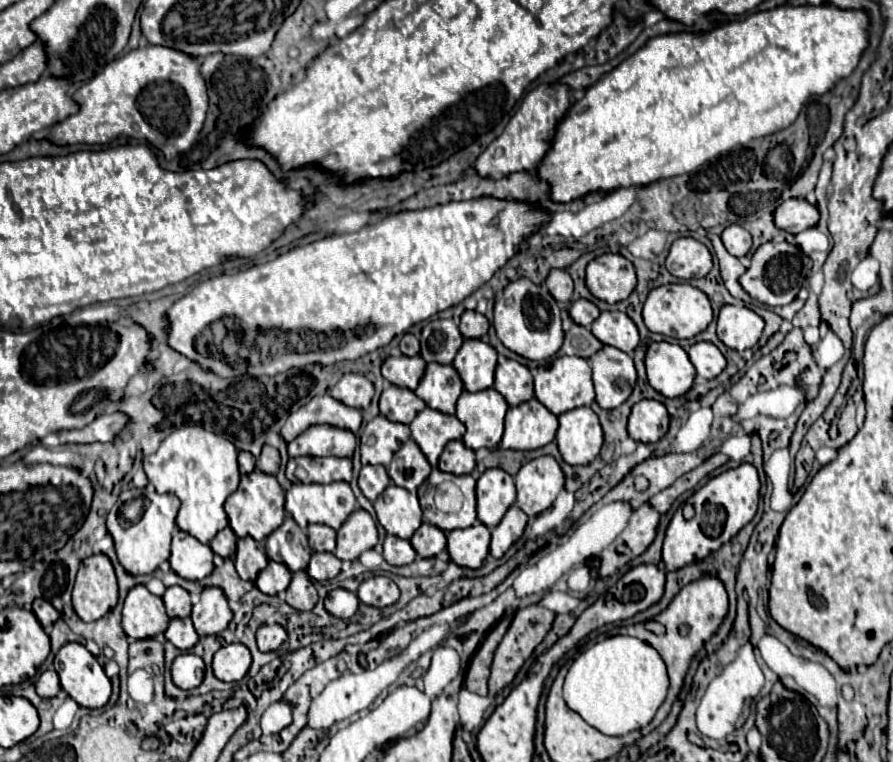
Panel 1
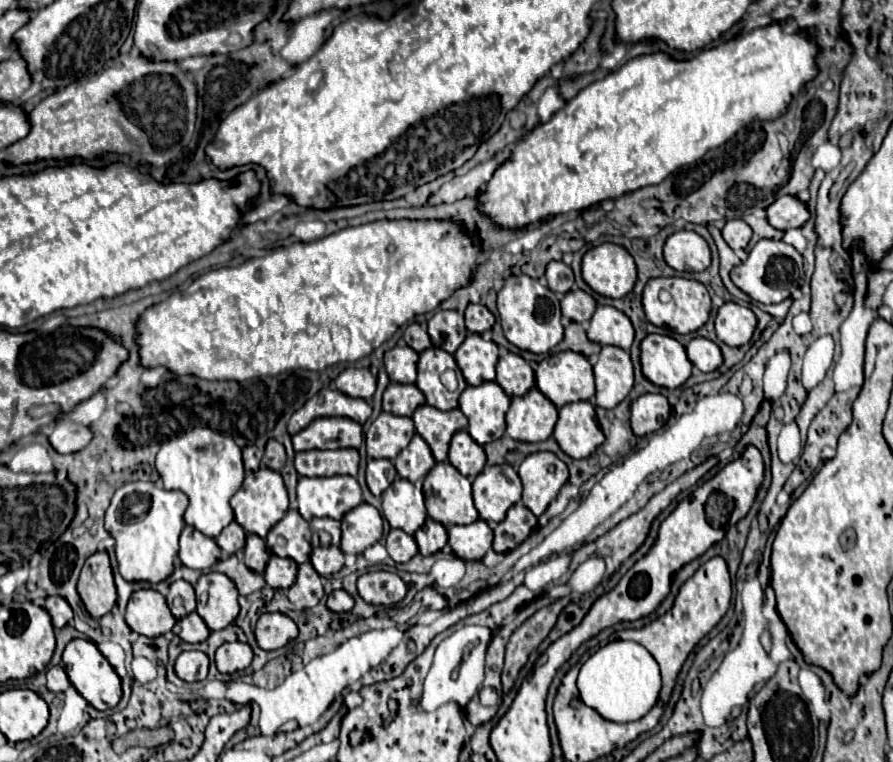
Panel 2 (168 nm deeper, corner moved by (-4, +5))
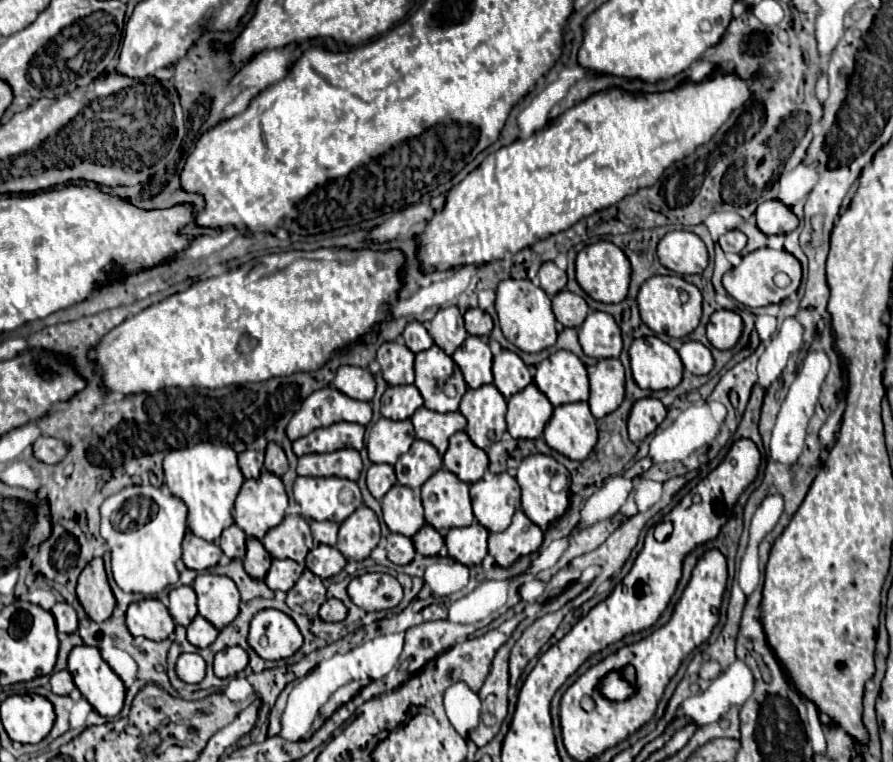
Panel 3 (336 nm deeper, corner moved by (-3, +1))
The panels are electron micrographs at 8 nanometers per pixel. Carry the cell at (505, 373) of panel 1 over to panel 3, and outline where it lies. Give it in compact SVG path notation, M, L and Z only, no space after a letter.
M502 350L502 354L494 358L492 374L494 374L494 386L502 392L504 398L510 398L516 392L522 392L532 382L532 376L526 364L520 360L518 354L510 350Z

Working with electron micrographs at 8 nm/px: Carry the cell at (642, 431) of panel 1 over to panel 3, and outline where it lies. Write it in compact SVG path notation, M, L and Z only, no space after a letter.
M642 398L636 400L630 418L628 418L628 434L632 442L642 442L648 434L652 434L662 420L666 418L666 408L656 398Z

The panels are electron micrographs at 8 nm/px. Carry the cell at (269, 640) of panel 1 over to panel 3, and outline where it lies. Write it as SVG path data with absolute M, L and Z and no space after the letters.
M268 608L252 618L248 644L264 660L282 660L302 646L302 634L290 616Z

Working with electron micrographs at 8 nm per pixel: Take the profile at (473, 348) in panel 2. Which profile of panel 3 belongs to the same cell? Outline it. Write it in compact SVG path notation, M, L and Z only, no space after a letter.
M468 336L464 344L452 354L452 360L464 374L468 388L480 388L492 382L492 352L478 336Z

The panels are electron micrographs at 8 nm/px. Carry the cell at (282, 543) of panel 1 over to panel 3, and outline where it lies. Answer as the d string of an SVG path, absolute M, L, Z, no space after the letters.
M299 515L286 516L276 528L272 528L264 536L262 544L272 558L290 558L298 564L304 564L308 549L313 548L310 525Z

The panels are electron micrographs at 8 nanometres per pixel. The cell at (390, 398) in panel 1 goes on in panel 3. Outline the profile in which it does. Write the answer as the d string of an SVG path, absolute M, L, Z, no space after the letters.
M388 386L382 396L382 416L390 420L410 418L424 400L416 386Z

